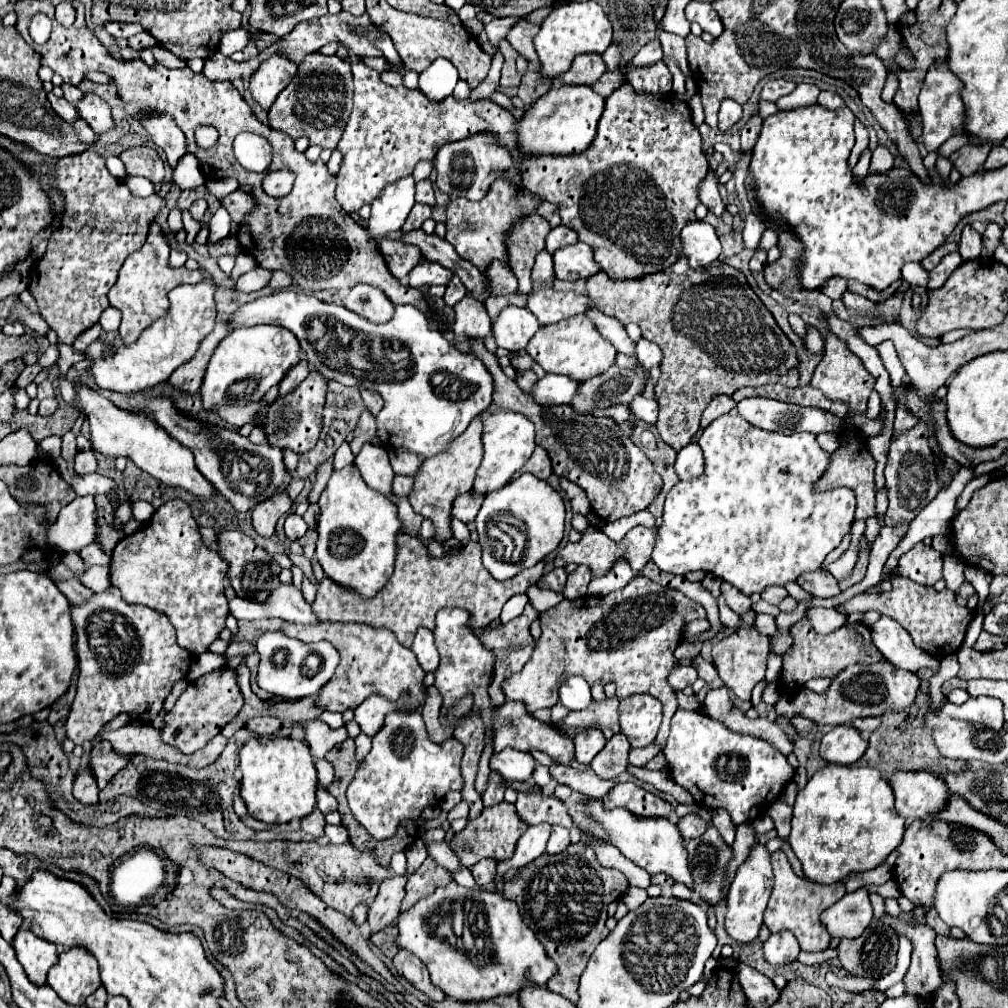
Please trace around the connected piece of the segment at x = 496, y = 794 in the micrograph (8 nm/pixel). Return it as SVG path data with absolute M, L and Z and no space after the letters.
M491 769L489 779L487 779L487 789L481 793L481 799L483 799L485 807L491 807L491 805L497 805L497 803L503 801L505 787L501 787L501 783L503 783L501 775L497 775L497 771Z

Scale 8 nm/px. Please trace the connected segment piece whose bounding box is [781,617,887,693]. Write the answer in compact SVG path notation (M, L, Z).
M805 617L803 621L799 621L791 627L791 635L793 635L795 645L791 645L791 649L783 655L783 669L781 669L781 689L785 693L793 693L793 691L801 689L809 679L817 679L817 677L833 679L845 667L855 665L855 663L873 665L879 661L887 661L873 645L871 631L863 623L845 623L839 629L835 629L833 633L819 635L811 629L811 625Z

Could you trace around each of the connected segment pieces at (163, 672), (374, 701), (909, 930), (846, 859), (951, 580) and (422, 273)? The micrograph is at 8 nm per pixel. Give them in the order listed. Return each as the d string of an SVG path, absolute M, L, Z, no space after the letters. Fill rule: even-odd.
M117 587L93 595L81 607L71 607L77 627L79 685L67 717L67 737L83 745L91 741L103 723L127 713L131 721L151 725L163 711L163 703L177 679L185 679L193 655L177 645L177 635L167 615L143 605L123 601Z
M369 695L369 699L365 699L355 709L355 721L359 723L359 727L365 735L373 737L383 727L387 713L393 713L393 711L411 713L407 703L409 703L409 695L401 695L401 699L397 699L397 703L389 703L389 699L385 699L383 695Z
M889 913L881 921L893 927L893 931L897 931L899 937L907 937L913 943L913 959L905 975L905 985L907 985L905 991L931 999L937 987L941 985L939 967L937 967L937 949L935 949L937 933L929 925L907 923L901 917Z
M827 765L819 769L807 785L797 793L793 805L793 821L789 845L803 865L805 877L815 883L837 883L851 871L869 871L885 861L885 857L897 849L903 841L905 821L897 815L893 805L893 789L881 777L877 769L871 767L847 767L847 765Z
M953 555L943 557L943 578L947 583L947 589L956 592L964 581L964 569L966 565Z
M421 261L411 273L411 285L413 287L423 287L423 285L447 285L453 277L453 271L441 267L439 263L431 263L431 261Z

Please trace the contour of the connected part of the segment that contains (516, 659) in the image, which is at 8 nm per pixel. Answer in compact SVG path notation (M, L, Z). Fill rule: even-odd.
M530 602L525 605L524 610L525 611L523 611L519 617L515 617L513 621L501 625L499 629L491 629L491 631L481 631L481 629L477 629L477 631L475 631L475 633L481 635L483 645L489 647L489 649L493 649L495 655L497 655L497 663L495 663L495 679L493 679L493 683L489 685L489 695L491 695L491 703L493 703L493 707L503 705L505 695L501 693L501 683L503 683L509 675L521 671L521 667L529 661L529 655L531 655L533 645L535 645L535 639L533 639L531 633L529 633L529 625L533 623L533 619L539 617L539 613L535 611L535 607L533 607Z

